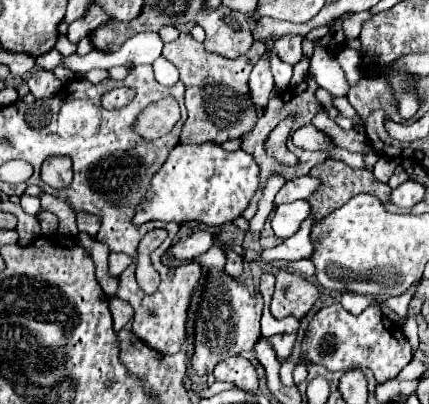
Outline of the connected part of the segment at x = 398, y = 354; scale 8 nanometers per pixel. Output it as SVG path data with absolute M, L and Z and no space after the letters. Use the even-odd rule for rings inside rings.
M340 302L330 304L312 316L306 328L306 336L302 340L302 364L314 362L318 366L324 366L328 372L370 368L378 384L396 378L396 374L410 360L412 352L400 326L388 320L380 312L380 308L374 306L368 306L362 314L354 316L346 312Z

